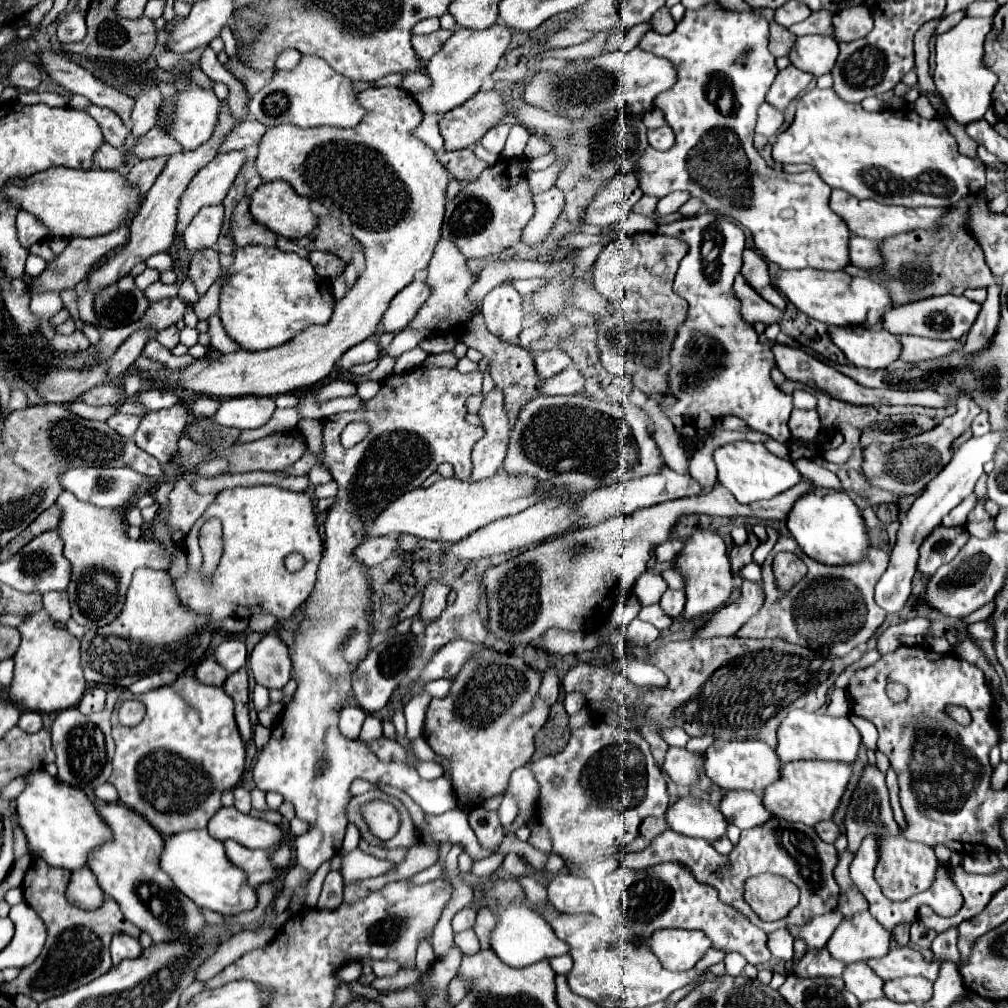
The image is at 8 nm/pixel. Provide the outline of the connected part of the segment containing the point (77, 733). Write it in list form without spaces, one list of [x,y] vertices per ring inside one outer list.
[[[111,688],[107,692],[107,704],[105,710],[97,712],[97,714],[81,714],[77,708],[67,708],[61,710],[51,726],[51,736],[53,736],[53,750],[57,754],[57,768],[59,774],[57,778],[69,786],[75,786],[79,790],[83,790],[87,796],[93,796],[93,790],[101,784],[105,784],[111,776],[111,760],[113,760],[113,738],[111,738],[111,724],[109,724],[109,716],[111,710],[117,702],[117,698],[121,696],[123,688]]]

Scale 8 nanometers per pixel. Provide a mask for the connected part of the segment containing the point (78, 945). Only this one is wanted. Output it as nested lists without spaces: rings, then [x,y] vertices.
[[[35,860],[25,874],[25,880],[23,880],[25,902],[33,910],[37,910],[37,914],[45,922],[47,942],[33,964],[25,966],[15,980],[5,982],[5,990],[9,992],[9,996],[25,994],[37,1002],[43,1002],[51,996],[59,996],[63,992],[85,986],[97,980],[99,976],[103,976],[105,972],[109,972],[111,968],[109,944],[111,944],[113,932],[123,930],[135,938],[139,938],[141,934],[141,930],[135,924],[129,924],[129,920],[125,920],[119,904],[113,898],[105,898],[103,906],[97,910],[81,910],[69,904],[65,898],[69,874],[71,874],[69,870],[53,868],[45,864],[43,860]]]

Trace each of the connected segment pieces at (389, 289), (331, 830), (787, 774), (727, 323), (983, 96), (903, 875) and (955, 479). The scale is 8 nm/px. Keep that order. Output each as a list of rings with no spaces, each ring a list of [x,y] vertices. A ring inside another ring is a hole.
[[[367,88],[357,94],[357,100],[363,102],[365,118],[357,124],[357,128],[297,128],[291,124],[273,126],[265,132],[259,144],[259,156],[255,160],[257,172],[263,176],[263,182],[285,180],[293,186],[299,196],[307,196],[311,200],[329,198],[335,208],[331,216],[339,218],[345,226],[351,228],[351,236],[363,246],[365,252],[365,270],[357,278],[355,286],[347,290],[347,294],[337,300],[333,316],[329,324],[307,328],[301,336],[295,336],[291,344],[283,344],[281,348],[271,348],[269,352],[245,352],[235,350],[223,354],[221,358],[201,358],[191,362],[185,368],[171,370],[145,370],[145,378],[155,382],[167,382],[173,388],[187,390],[193,394],[217,396],[217,398],[235,398],[235,396],[279,396],[287,392],[297,392],[299,388],[307,388],[323,380],[343,352],[351,346],[363,342],[371,334],[377,332],[379,320],[389,306],[389,300],[397,292],[401,292],[417,272],[423,272],[431,260],[433,248],[441,238],[441,222],[445,212],[445,190],[447,190],[447,170],[435,158],[435,152],[415,136],[415,128],[421,124],[423,114],[417,108],[415,100],[409,92],[401,88]]]
[[[415,368],[405,374],[393,374],[389,380],[383,382],[381,390],[377,396],[363,402],[361,410],[355,412],[341,412],[335,416],[329,416],[323,424],[323,450],[319,454],[311,452],[309,448],[297,460],[291,468],[281,470],[285,476],[297,476],[307,470],[311,470],[317,464],[323,464],[333,480],[339,484],[339,492],[335,496],[335,504],[329,508],[327,520],[325,520],[325,550],[323,550],[323,560],[319,564],[317,572],[317,584],[315,590],[307,602],[307,612],[305,620],[301,622],[301,628],[297,632],[295,644],[293,644],[293,668],[295,668],[295,678],[299,682],[299,688],[295,692],[293,702],[283,710],[283,718],[279,728],[275,726],[271,730],[271,740],[269,744],[261,750],[255,768],[253,768],[253,780],[259,790],[273,790],[279,792],[285,800],[289,800],[295,806],[297,818],[305,820],[309,824],[309,830],[301,836],[295,838],[295,862],[299,868],[303,868],[309,878],[317,872],[317,868],[335,856],[341,850],[345,828],[347,828],[347,818],[345,818],[345,804],[349,802],[349,786],[355,778],[363,778],[369,782],[387,782],[403,792],[407,792],[421,808],[425,814],[443,814],[451,808],[457,806],[457,798],[453,796],[453,788],[445,778],[437,778],[433,782],[421,780],[417,770],[397,764],[397,762],[379,762],[377,756],[373,754],[371,748],[367,748],[361,742],[353,742],[345,736],[341,736],[337,728],[337,716],[343,704],[349,700],[351,692],[351,672],[357,668],[357,664],[367,656],[371,648],[371,636],[369,636],[369,584],[363,574],[363,568],[353,560],[353,550],[357,544],[363,540],[361,532],[365,530],[365,524],[385,508],[391,500],[397,496],[405,494],[407,490],[413,490],[421,486],[435,470],[439,464],[449,462],[455,470],[455,476],[459,480],[467,480],[471,476],[471,450],[477,440],[483,438],[483,428],[471,426],[465,416],[467,416],[467,406],[465,400],[471,394],[481,392],[481,372],[471,372],[471,374],[459,374],[455,368]],[[357,420],[367,420],[373,424],[369,436],[353,446],[353,448],[343,448],[341,446],[341,432],[349,422]]]
[[[823,760],[783,762],[779,778],[763,790],[763,804],[777,818],[813,826],[817,824],[817,820],[831,818],[849,778],[851,778],[851,766],[845,762],[823,762]]]
[[[703,212],[689,220],[679,220],[679,222],[659,226],[657,232],[677,236],[679,240],[685,240],[689,244],[689,254],[681,260],[673,283],[673,290],[689,302],[687,318],[679,328],[679,334],[671,352],[673,368],[669,372],[669,378],[671,378],[673,394],[677,396],[677,404],[665,414],[671,418],[675,428],[685,438],[701,438],[705,432],[709,432],[709,428],[705,428],[705,422],[711,424],[717,418],[733,414],[737,418],[745,418],[745,422],[753,430],[769,432],[775,440],[787,442],[789,440],[787,422],[793,412],[793,396],[787,396],[775,388],[769,376],[769,370],[775,364],[771,354],[771,344],[759,342],[753,326],[745,324],[739,318],[739,304],[731,290],[733,278],[739,274],[739,268],[741,268],[741,252],[745,250],[743,230],[737,224],[733,224],[733,220],[725,220],[723,216],[713,216],[713,212]],[[697,420],[701,420],[703,426],[697,426],[695,424]]]
[[[967,16],[949,32],[939,34],[935,40],[937,68],[935,68],[933,80],[951,116],[963,126],[983,118],[985,110],[991,106],[991,92],[997,84],[997,74],[993,74],[993,70],[989,70],[989,66],[983,62],[983,54],[985,54],[983,40],[989,30],[991,30],[991,18]]]
[[[865,764],[861,780],[857,782],[853,796],[849,800],[843,824],[845,824],[845,834],[849,840],[849,852],[857,852],[863,838],[867,838],[867,836],[877,838],[879,860],[875,866],[875,880],[889,900],[903,902],[903,900],[931,888],[937,868],[939,868],[939,860],[937,860],[933,848],[919,844],[919,842],[909,842],[901,834],[899,824],[893,820],[889,794],[887,794],[887,786],[885,786],[885,774],[877,766]]]
[[[989,432],[981,438],[967,440],[959,446],[951,462],[927,484],[927,488],[917,496],[913,506],[907,510],[907,514],[901,520],[901,528],[897,532],[897,542],[895,548],[891,550],[889,558],[889,568],[885,574],[879,578],[875,586],[875,602],[885,608],[885,612],[899,612],[909,598],[911,592],[911,578],[915,576],[915,562],[917,562],[917,548],[929,532],[941,524],[941,518],[949,514],[963,498],[967,498],[973,492],[973,486],[977,478],[983,474],[983,464],[993,460],[993,452],[997,452],[997,444],[1001,442],[1001,432]]]

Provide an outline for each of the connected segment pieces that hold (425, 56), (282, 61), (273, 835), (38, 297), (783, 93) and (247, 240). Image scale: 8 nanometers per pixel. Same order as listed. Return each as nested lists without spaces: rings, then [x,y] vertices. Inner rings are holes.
[[[437,30],[437,32],[433,32],[433,34],[429,34],[429,36],[413,36],[413,50],[415,50],[415,54],[417,54],[417,58],[419,60],[423,60],[423,62],[427,62],[435,52],[439,52],[441,50],[441,46],[443,46],[443,42],[451,36],[453,32],[451,30]]]
[[[289,48],[289,50],[285,50],[279,58],[277,58],[277,62],[275,62],[275,68],[277,70],[291,70],[291,68],[295,68],[297,64],[299,64],[299,60],[301,60],[301,52],[297,52],[297,50],[293,50],[293,48]]]
[[[221,808],[209,820],[209,834],[217,840],[235,840],[245,848],[275,848],[283,842],[279,826],[237,812],[237,808]]]
[[[35,292],[31,296],[31,308],[33,308],[33,312],[37,312],[37,316],[41,316],[43,336],[47,340],[51,340],[55,336],[55,328],[49,326],[49,318],[63,308],[63,300],[61,300],[59,292]]]
[[[787,66],[785,70],[779,70],[775,82],[771,84],[771,88],[767,92],[767,102],[779,110],[785,110],[787,104],[795,96],[799,96],[811,80],[813,80],[813,76],[809,72],[803,72],[795,66]]]
[[[245,196],[235,212],[233,212],[233,218],[231,218],[231,234],[233,234],[233,240],[237,246],[251,246],[251,244],[259,244],[259,246],[275,246],[277,238],[275,234],[271,234],[267,228],[263,226],[257,226],[249,214],[249,198]]]

